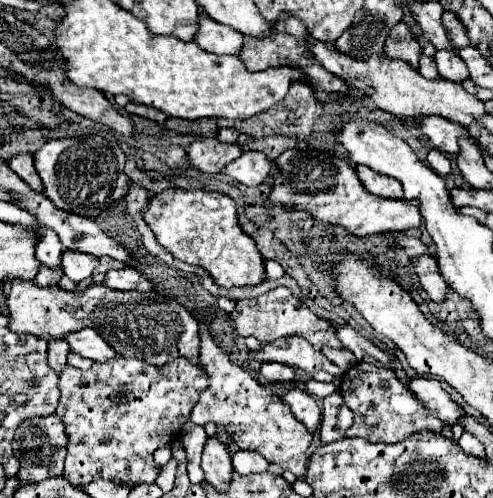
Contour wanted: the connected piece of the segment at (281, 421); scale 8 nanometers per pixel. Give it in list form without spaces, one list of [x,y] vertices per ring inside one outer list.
[[[203,320],[199,326],[199,336],[201,336],[199,366],[205,370],[209,386],[207,390],[201,392],[199,402],[191,412],[191,422],[201,426],[213,422],[215,426],[225,428],[241,450],[255,450],[267,462],[275,462],[283,470],[289,470],[297,478],[303,478],[307,472],[307,448],[313,438],[311,432],[293,416],[289,406],[281,402],[277,394],[269,392],[263,386],[261,378],[253,378],[247,370],[229,360],[227,352],[215,344],[209,326],[205,326]]]

